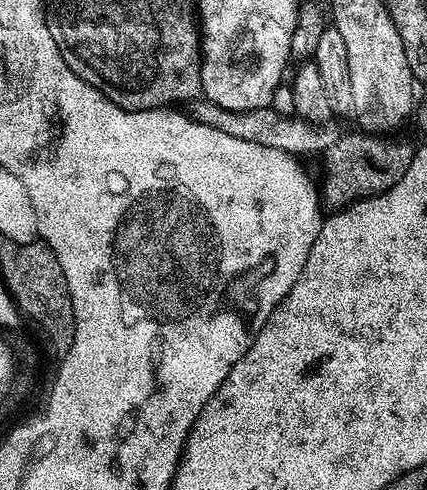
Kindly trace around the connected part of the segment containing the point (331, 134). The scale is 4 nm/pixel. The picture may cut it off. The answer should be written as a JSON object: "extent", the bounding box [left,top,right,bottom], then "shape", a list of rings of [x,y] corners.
{"extent":[194,101,341,157],"shape":[[[199,101],[194,104],[194,118],[209,125],[213,129],[221,129],[221,133],[229,133],[229,137],[241,137],[241,141],[253,141],[257,145],[269,145],[269,149],[281,149],[287,155],[302,157],[326,153],[334,145],[341,134],[340,128],[331,127],[330,122],[310,123],[298,115],[282,116],[271,107],[262,107],[256,111],[226,111],[215,103]]]}

